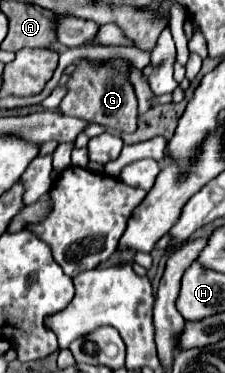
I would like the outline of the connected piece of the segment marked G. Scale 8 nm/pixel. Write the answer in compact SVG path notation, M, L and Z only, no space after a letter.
M77 62L77 70L71 74L69 80L69 94L59 104L61 114L75 116L85 122L95 122L115 132L135 132L137 130L137 98L133 86L127 80L127 70L123 64L109 64L99 70L89 68L87 62Z

